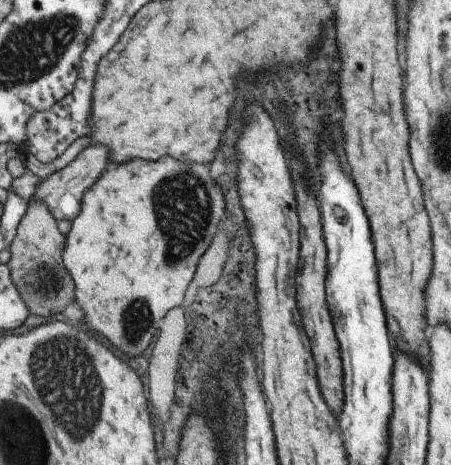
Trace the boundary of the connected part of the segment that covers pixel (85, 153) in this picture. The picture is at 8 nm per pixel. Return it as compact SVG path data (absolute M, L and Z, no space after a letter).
M89 145L81 150L81 152L63 168L54 171L46 178L42 178L41 182L37 182L35 192L33 192L33 196L31 196L30 200L43 202L56 222L60 220L71 221L79 212L81 198L85 190L99 178L99 175L106 169L105 166L107 166L107 152L105 152L105 146Z

